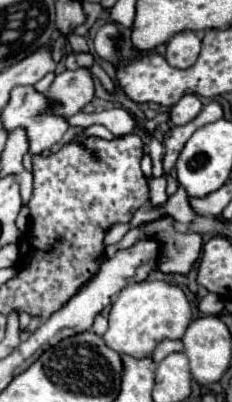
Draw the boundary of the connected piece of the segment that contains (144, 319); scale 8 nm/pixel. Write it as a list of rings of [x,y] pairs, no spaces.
[[[142,281],[124,287],[114,299],[104,341],[118,353],[132,355],[134,359],[144,359],[150,357],[156,345],[164,339],[182,339],[190,321],[192,309],[180,287],[164,281]]]

